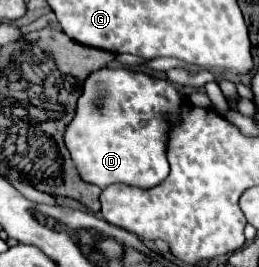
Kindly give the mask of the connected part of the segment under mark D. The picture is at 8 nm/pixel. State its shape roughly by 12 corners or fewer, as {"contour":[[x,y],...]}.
{"contour":[[90,74],[64,132],[82,180],[158,186],[168,80]]}

